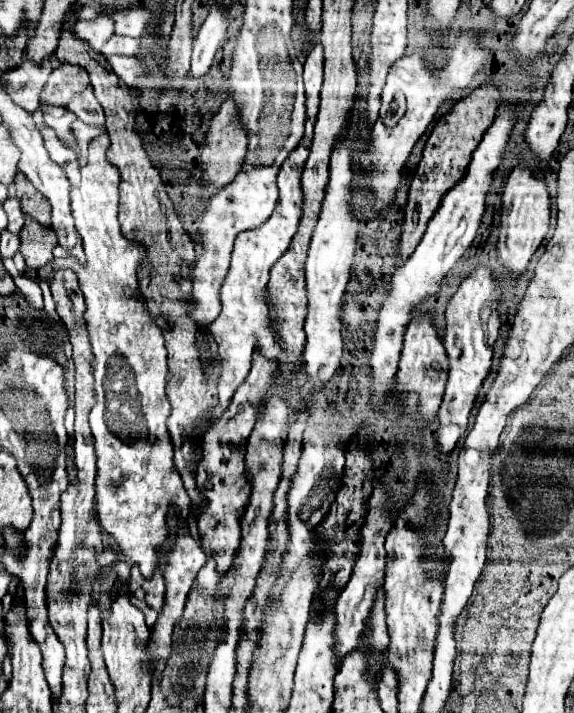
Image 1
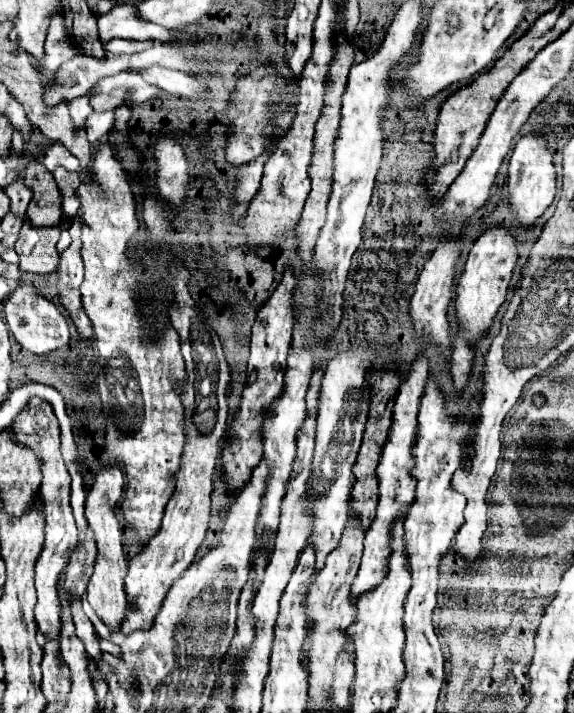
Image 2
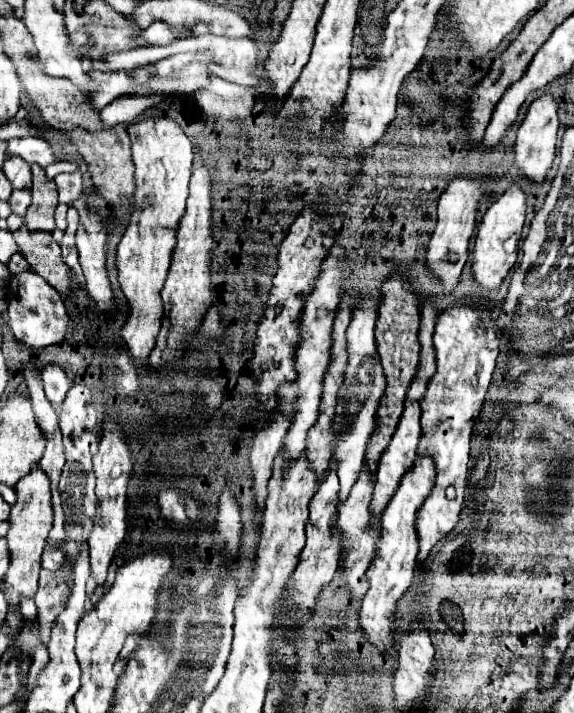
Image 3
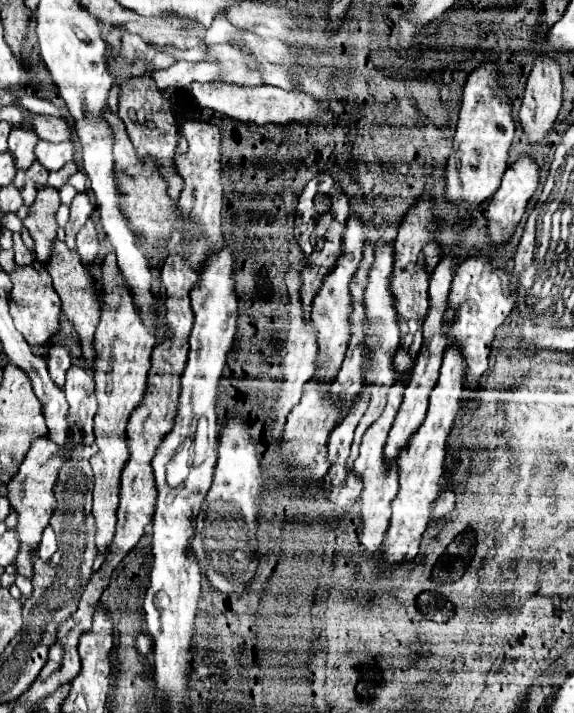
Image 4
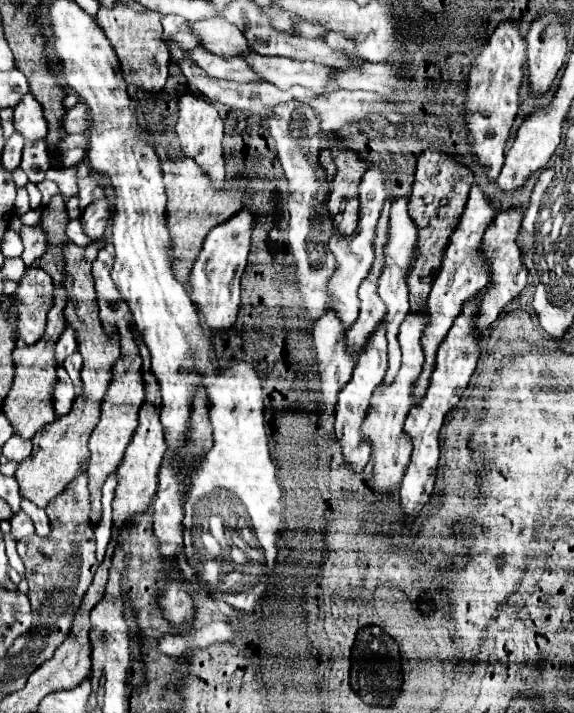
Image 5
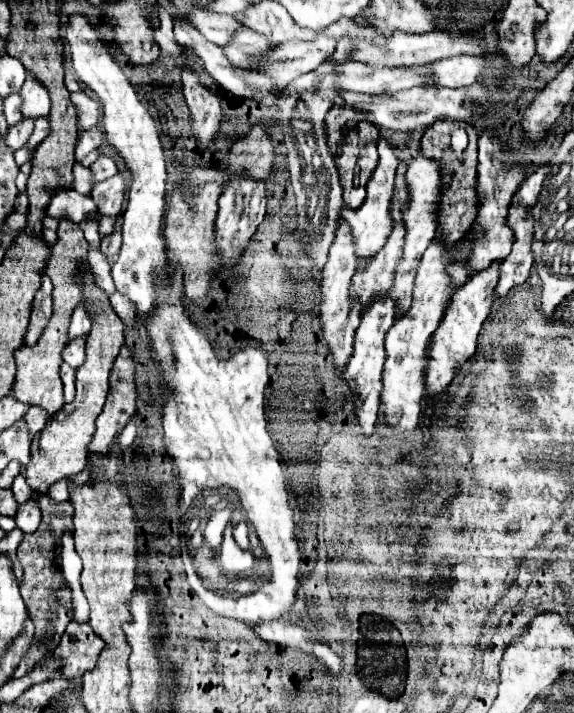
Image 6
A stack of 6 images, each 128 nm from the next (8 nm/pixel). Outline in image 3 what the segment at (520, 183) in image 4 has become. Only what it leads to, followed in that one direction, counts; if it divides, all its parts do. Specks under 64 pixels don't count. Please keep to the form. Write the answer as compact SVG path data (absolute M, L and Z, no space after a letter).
M512 182L504 194L498 196L498 200L486 210L482 224L476 234L476 244L474 244L474 258L472 258L472 272L474 278L494 290L502 284L506 278L508 270L516 264L516 254L518 254L518 240L522 234L524 218L526 218L526 200L528 194L524 192L520 182Z

